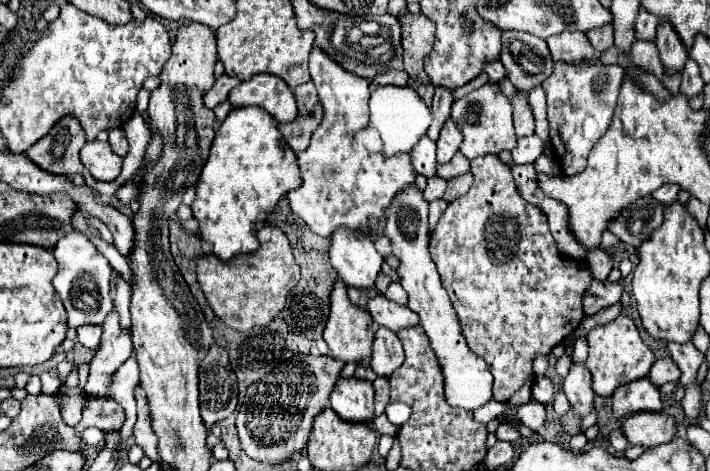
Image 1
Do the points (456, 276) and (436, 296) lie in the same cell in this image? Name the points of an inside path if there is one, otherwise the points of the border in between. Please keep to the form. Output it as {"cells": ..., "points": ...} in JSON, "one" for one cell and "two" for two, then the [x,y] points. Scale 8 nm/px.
{"cells":"two","points":[[430,234],[429,251],[441,276],[443,287],[447,291],[459,318],[463,337],[466,338],[469,349],[476,356],[484,360]]}

